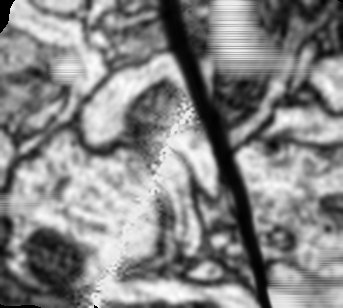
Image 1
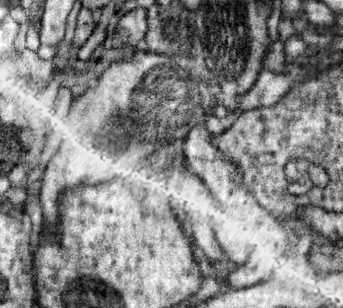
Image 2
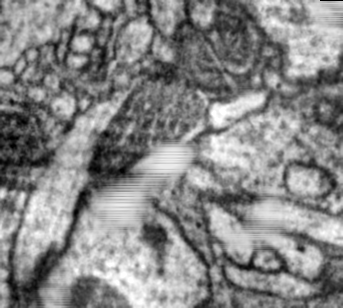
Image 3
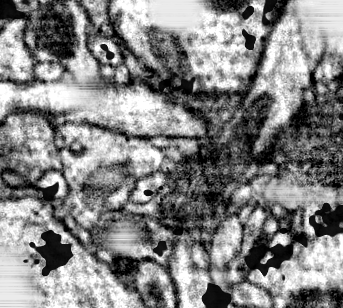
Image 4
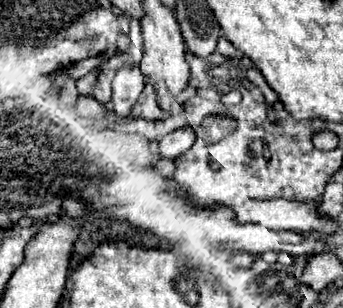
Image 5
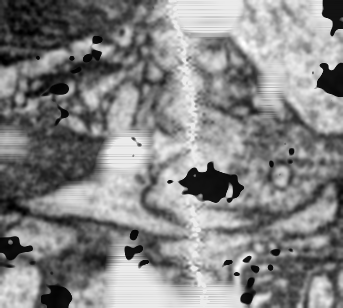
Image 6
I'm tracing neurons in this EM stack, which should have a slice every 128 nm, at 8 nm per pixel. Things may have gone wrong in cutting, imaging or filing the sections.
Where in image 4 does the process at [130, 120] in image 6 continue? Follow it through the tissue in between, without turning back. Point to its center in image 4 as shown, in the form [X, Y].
[225, 244]

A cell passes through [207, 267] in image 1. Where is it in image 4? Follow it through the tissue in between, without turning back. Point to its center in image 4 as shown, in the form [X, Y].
[48, 70]

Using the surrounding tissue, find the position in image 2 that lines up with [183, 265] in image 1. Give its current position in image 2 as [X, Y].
[208, 282]

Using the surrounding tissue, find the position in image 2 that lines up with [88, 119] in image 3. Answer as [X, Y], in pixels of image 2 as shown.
[81, 118]

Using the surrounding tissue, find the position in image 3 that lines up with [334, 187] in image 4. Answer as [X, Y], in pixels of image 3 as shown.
[14, 101]

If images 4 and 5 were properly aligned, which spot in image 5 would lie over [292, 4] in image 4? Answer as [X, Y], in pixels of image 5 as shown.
[45, 302]

